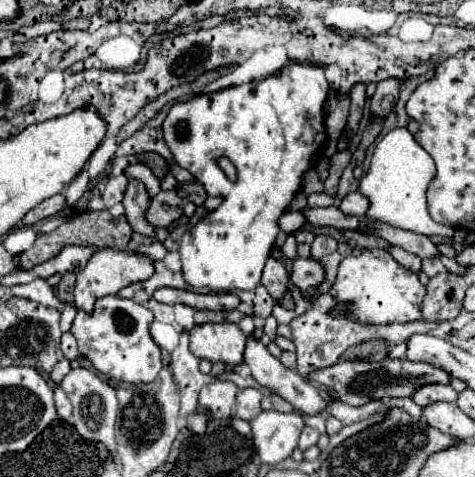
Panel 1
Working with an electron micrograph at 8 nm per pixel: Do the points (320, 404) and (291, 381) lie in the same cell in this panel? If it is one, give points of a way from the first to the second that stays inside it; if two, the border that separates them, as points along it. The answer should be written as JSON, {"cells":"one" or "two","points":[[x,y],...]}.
{"cells":"one","points":[[304,387]]}

